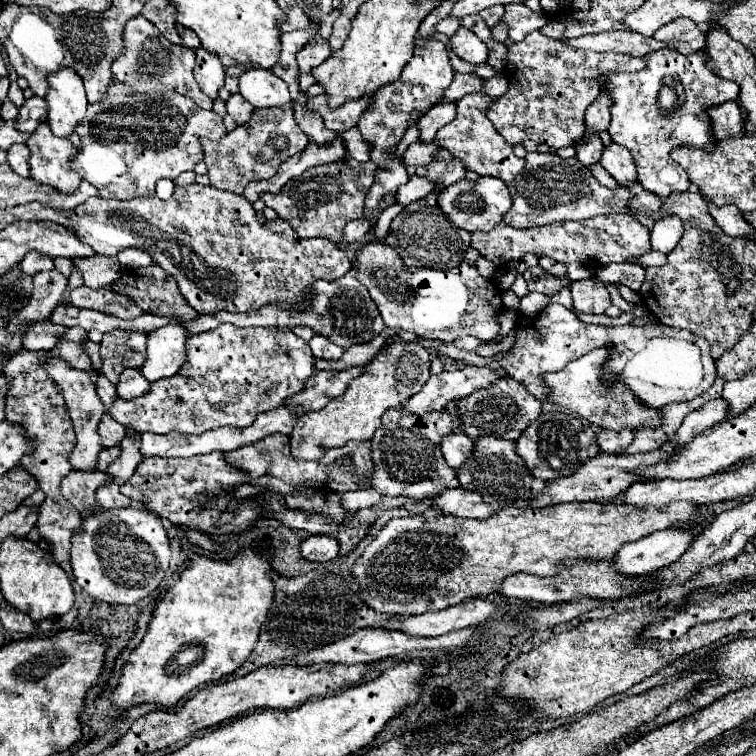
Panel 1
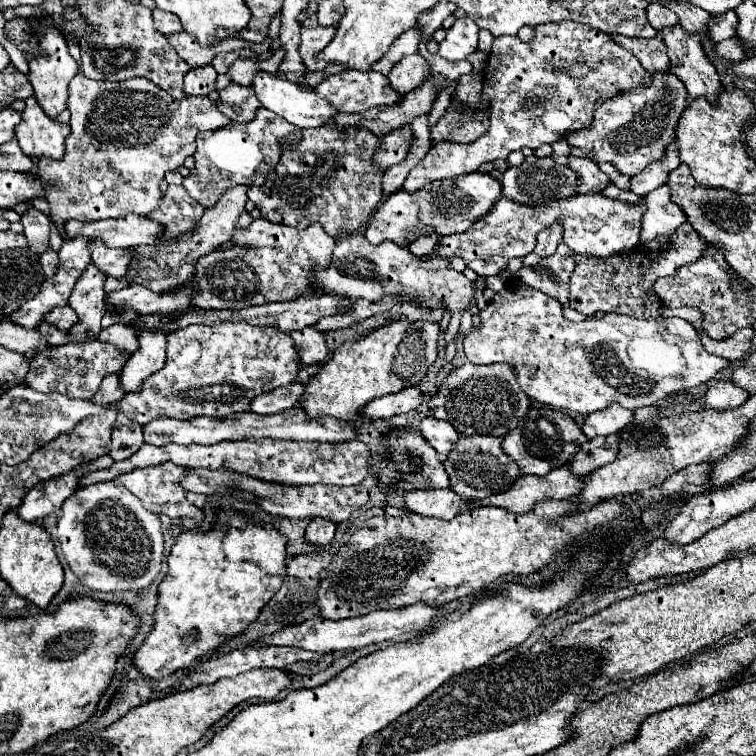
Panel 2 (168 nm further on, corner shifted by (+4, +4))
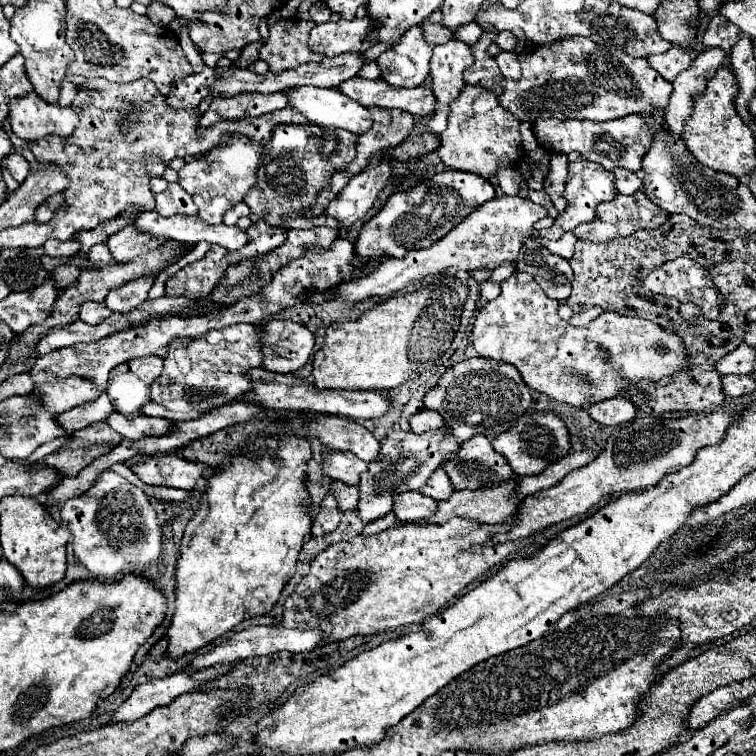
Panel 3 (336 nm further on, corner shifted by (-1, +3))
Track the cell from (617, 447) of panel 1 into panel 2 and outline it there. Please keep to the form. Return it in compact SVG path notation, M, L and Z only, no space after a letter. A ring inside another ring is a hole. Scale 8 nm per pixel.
M610 405L598 413L590 413L582 425L582 431L588 439L598 435L612 435L622 431L634 419L634 411L622 409L620 405Z

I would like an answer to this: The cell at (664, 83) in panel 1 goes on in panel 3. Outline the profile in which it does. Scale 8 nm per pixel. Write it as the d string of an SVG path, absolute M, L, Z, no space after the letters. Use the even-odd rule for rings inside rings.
M653 108L651 114L627 114L617 120L607 122L589 122L589 120L539 120L535 122L535 136L543 148L551 152L573 152L577 150L585 160L601 164L605 170L627 168L631 172L641 172L641 160L649 152L653 136L663 126L663 110Z

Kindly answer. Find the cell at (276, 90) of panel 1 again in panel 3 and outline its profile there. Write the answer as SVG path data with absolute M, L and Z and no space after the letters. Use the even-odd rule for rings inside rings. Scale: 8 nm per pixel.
M297 86L285 94L287 104L301 112L311 124L345 128L353 134L365 134L371 126L369 110L333 88Z

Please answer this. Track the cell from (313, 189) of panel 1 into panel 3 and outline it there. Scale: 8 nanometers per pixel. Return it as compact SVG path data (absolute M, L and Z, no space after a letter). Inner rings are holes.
M289 124L289 126L277 126L273 130L271 142L267 144L267 154L265 160L267 164L263 166L265 170L259 172L259 184L249 190L245 196L245 204L251 208L253 214L263 218L269 226L281 226L285 230L289 228L311 228L311 226L329 226L333 230L339 230L341 224L333 216L319 214L319 216L309 216L313 204L317 202L317 196L325 186L331 186L331 174L345 170L353 160L355 160L355 146L357 146L357 134L351 134L347 130L339 128L327 128L315 126L315 124Z

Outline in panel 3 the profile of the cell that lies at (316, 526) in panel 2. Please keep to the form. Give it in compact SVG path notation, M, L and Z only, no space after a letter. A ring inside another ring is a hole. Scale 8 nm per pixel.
M325 496L321 502L321 510L317 514L317 520L319 520L323 532L333 532L339 526L339 518L341 518L341 512L335 506L335 498Z

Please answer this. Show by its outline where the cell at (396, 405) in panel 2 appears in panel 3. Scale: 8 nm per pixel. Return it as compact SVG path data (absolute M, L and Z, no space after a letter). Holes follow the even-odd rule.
M255 370L255 378L259 378L259 386L247 394L247 398L239 398L245 402L263 402L263 406L273 408L273 410L305 410L305 412L317 412L317 414L335 414L335 416L347 416L353 420L365 418L381 418L385 416L391 408L393 402L389 396L381 392L355 392L355 390L315 390L311 384L297 380L293 374L277 374L269 370Z

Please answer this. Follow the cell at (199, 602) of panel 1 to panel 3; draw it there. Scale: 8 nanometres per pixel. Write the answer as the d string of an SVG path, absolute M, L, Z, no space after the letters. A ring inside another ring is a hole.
M295 436L255 438L245 454L231 456L221 470L209 478L201 496L199 512L189 520L181 538L181 556L175 566L175 614L167 628L167 656L177 660L197 652L215 638L231 632L247 618L257 618L277 604L283 586L295 574L297 554L311 532L307 510L305 472L311 446Z

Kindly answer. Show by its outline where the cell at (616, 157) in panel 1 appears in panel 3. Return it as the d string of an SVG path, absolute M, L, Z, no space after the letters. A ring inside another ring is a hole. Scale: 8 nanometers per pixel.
M615 168L613 174L615 174L615 188L621 194L633 194L633 192L637 192L641 188L641 178L635 172L629 172L629 170L623 170L623 168Z

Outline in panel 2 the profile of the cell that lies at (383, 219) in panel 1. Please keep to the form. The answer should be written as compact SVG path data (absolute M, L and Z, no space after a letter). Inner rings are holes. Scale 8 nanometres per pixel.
M464 173L454 179L432 181L416 193L406 193L404 189L400 189L376 209L376 217L372 217L364 235L370 243L392 241L396 245L408 247L422 235L462 233L470 229L470 225L478 221L478 217L484 217L494 207L494 201L498 201L500 195L500 183L488 173Z

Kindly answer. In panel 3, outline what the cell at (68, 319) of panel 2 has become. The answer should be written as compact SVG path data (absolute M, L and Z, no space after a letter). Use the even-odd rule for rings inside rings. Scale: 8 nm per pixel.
M87 302L83 306L83 310L79 310L79 318L91 326L99 324L101 320L105 320L107 316L111 316L111 310L107 310L107 306L103 306L103 302Z

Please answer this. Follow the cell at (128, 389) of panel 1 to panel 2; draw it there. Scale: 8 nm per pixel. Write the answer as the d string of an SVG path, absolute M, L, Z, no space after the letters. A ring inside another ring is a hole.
M114 375L114 377L106 377L106 381L102 381L102 385L96 391L96 395L92 397L92 401L98 401L98 405L112 405L114 401L120 401L122 397L124 397L124 391L120 389L118 375Z

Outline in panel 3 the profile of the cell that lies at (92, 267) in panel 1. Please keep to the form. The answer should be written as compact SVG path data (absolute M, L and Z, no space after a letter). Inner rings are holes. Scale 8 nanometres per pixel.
M129 224L107 240L107 248L117 264L127 264L137 256L159 248L163 242L165 242L163 238L151 238L149 234L139 234L135 226Z

